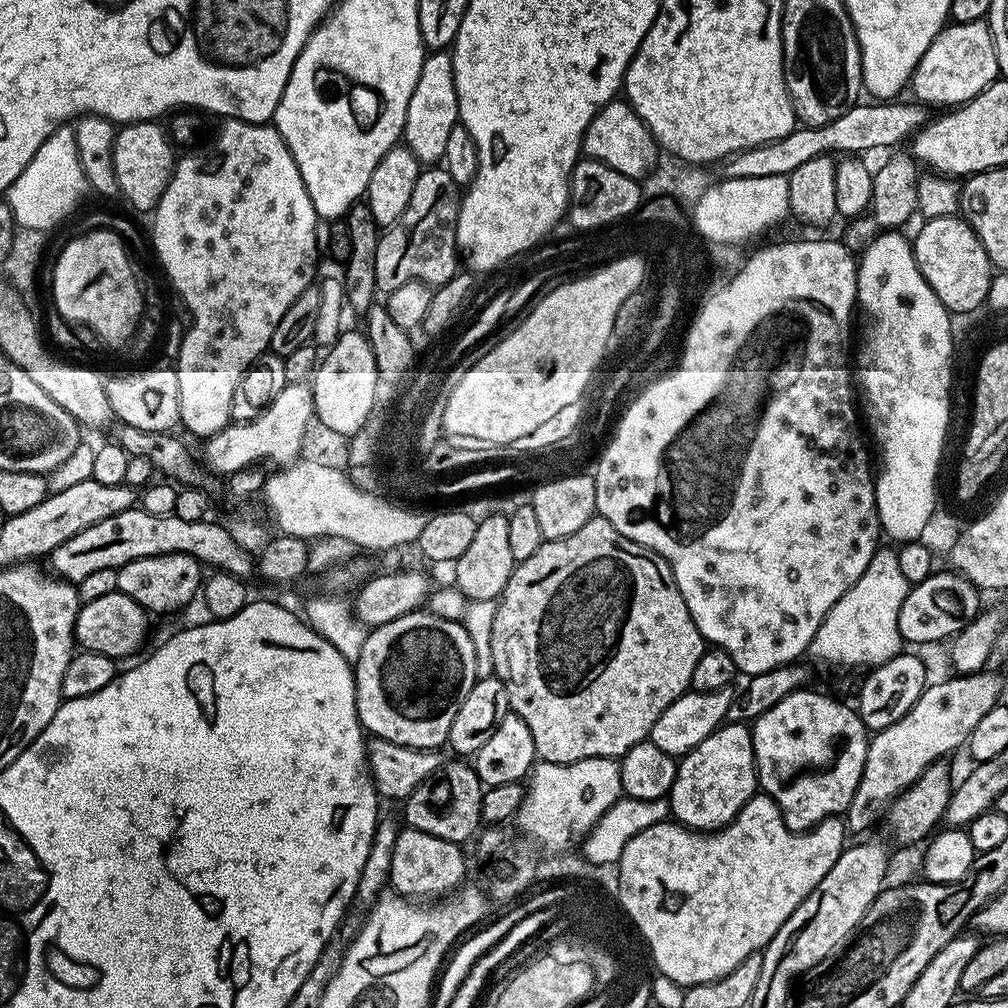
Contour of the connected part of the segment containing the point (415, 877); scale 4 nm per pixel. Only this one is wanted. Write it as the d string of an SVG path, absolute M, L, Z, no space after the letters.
M407 826L401 827L398 842L394 842L394 858L390 858L388 879L391 887L399 895L409 898L447 897L465 883L464 875L468 872L468 864L464 861L464 851L461 845L446 842L446 838L434 838L434 834L426 834Z

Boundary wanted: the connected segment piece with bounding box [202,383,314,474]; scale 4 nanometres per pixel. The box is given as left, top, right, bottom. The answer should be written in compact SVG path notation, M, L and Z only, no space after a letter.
M307 383L287 384L282 394L278 394L278 398L266 410L262 410L258 418L245 424L233 422L218 434L207 437L203 463L216 474L231 474L264 464L289 465L300 456L302 440L313 423L311 387Z

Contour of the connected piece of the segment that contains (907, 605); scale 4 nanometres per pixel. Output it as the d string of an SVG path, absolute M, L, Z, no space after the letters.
M933 571L922 582L909 587L906 598L902 602L902 610L898 610L898 630L901 641L912 644L936 644L939 640L951 641L972 619L982 611L981 593L975 584L971 584L965 576L955 571Z

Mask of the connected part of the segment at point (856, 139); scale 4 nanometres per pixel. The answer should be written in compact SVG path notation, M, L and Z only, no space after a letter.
M857 102L844 111L834 122L823 124L817 128L797 126L786 138L778 138L769 144L747 148L723 161L723 179L734 178L774 178L788 177L791 172L798 170L810 158L818 158L825 154L865 154L875 148L895 149L903 142L911 141L912 137L929 123L929 109L919 102L912 104L896 104L900 102Z

